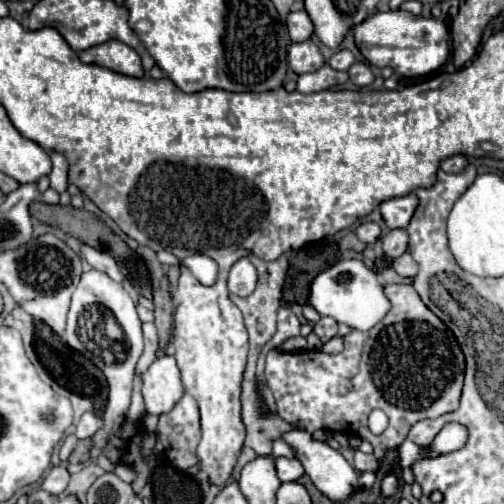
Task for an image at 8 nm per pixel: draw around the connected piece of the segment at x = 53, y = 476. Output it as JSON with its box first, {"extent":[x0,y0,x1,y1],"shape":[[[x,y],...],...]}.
{"extent":[42,466,70,496],"shape":[[[54,466],[54,468],[48,472],[46,480],[42,482],[42,488],[48,490],[50,494],[54,494],[54,496],[60,496],[60,494],[66,490],[68,480],[70,480],[68,470],[66,470],[64,466]]]}

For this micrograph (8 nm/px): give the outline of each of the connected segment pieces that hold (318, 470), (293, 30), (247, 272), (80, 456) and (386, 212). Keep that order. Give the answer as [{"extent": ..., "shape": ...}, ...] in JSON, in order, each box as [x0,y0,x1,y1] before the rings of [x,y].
[{"extent":[284,428,360,502],"shape":[[[294,428],[288,434],[284,434],[284,442],[290,444],[298,456],[298,460],[302,462],[306,474],[310,476],[310,480],[314,482],[314,486],[332,502],[344,502],[348,500],[360,486],[358,486],[358,474],[354,470],[352,464],[348,464],[348,460],[334,448],[330,448],[324,442],[312,440],[312,436],[302,430],[302,428]]]},{"extent":[286,10,314,42],"shape":[[[304,10],[288,14],[286,26],[288,26],[288,34],[290,34],[290,40],[292,40],[292,42],[304,42],[304,40],[308,40],[308,38],[312,36],[312,32],[314,32],[312,20],[308,18],[308,14],[306,14]]]},{"extent":[228,258,256,296],"shape":[[[240,258],[228,276],[228,288],[236,296],[248,296],[256,288],[256,268],[248,258]]]},{"extent":[70,438,92,464],"shape":[[[92,438],[80,440],[78,446],[76,446],[76,450],[70,454],[70,462],[72,462],[72,464],[86,462],[86,460],[88,460],[88,454],[90,454],[90,448],[92,448]]]},{"extent":[380,194,418,228],"shape":[[[406,194],[400,198],[390,198],[380,204],[380,214],[388,228],[406,228],[414,210],[418,206],[416,194]]]}]

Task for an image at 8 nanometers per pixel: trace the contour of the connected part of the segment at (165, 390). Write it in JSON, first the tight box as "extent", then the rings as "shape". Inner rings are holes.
{"extent":[142,356,184,416],"shape":[[[172,356],[158,358],[142,374],[142,380],[144,380],[142,396],[144,396],[146,412],[150,414],[160,416],[170,412],[184,394],[184,388],[180,382],[180,370]]]}

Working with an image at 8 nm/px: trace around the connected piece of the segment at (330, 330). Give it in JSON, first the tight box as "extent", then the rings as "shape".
{"extent":[314,318,338,342],"shape":[[[320,318],[316,324],[314,324],[314,332],[318,334],[318,338],[322,342],[328,342],[330,338],[334,338],[338,334],[338,324],[334,318]]]}

